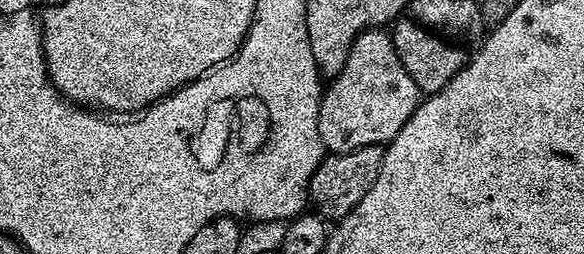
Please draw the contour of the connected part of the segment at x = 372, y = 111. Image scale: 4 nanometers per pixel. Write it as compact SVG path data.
M386 30L362 32L354 39L344 66L323 91L318 115L322 147L337 154L373 144L385 145L393 140L404 122L408 122L419 103L418 87L408 70L404 70L391 33Z

